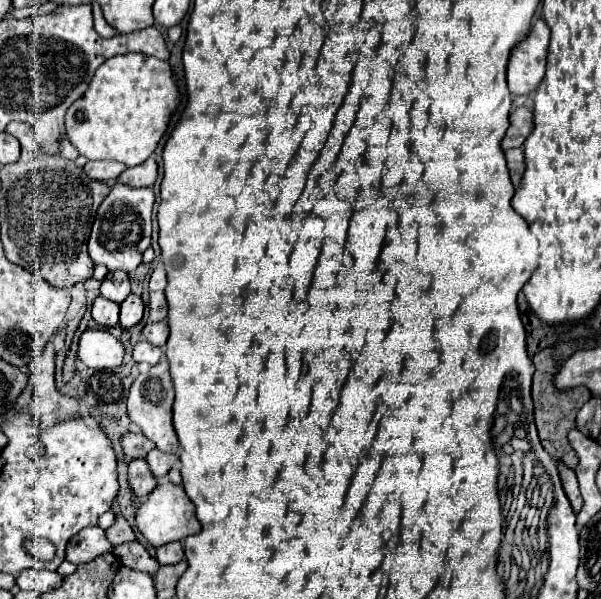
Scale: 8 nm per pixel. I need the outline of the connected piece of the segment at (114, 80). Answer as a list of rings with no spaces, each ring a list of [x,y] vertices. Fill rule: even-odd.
[[[145,54],[113,56],[95,70],[95,76],[83,98],[73,102],[73,106],[67,110],[65,114],[67,138],[87,160],[117,160],[123,162],[125,166],[137,166],[145,162],[157,148],[157,142],[161,140],[177,104],[179,104],[179,90],[173,82],[169,62],[161,62]]]

